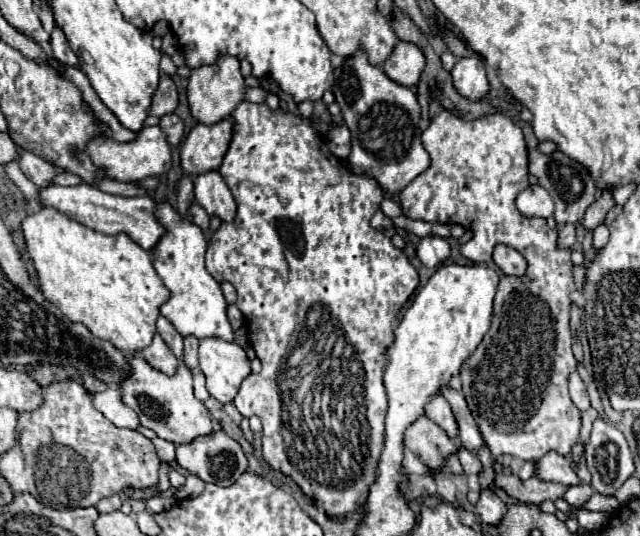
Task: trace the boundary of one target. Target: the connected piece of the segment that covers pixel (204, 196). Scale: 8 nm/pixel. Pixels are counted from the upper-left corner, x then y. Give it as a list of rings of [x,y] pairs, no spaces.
[[[208,171],[194,179],[194,197],[208,215],[216,215],[228,223],[234,221],[236,201],[218,171]]]

